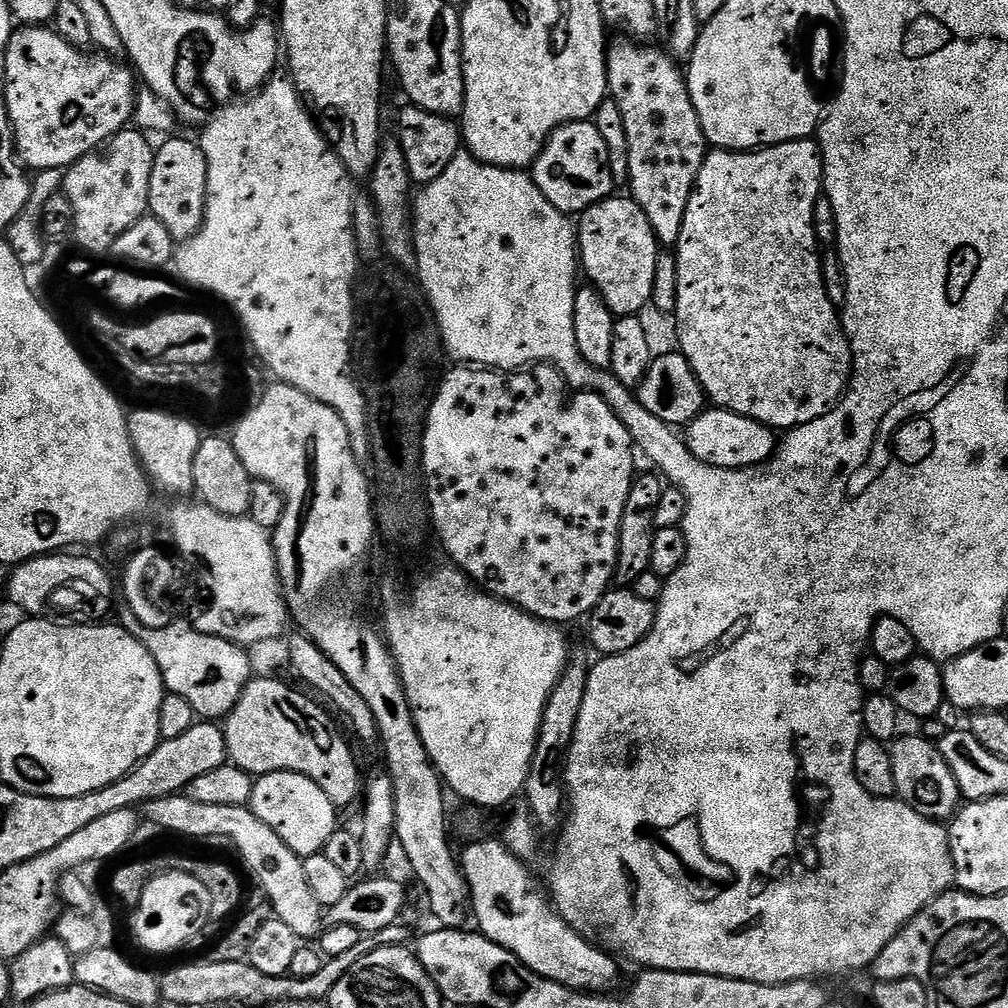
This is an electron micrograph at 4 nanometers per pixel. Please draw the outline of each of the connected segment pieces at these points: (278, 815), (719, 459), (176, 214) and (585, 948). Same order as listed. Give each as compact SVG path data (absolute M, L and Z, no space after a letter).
M271 772L259 777L252 785L252 799L250 807L294 854L301 858L323 853L327 840L337 832L336 823L337 805L322 794L320 787L310 778L297 772Z
M719 406L704 411L686 426L686 443L690 454L715 468L753 468L765 464L776 453L778 436L767 424Z
M168 138L161 148L155 149L152 158L148 212L170 230L173 240L183 242L202 226L205 206L206 160L199 143L195 139Z
M485 838L469 843L465 847L468 849L465 850L464 856L462 852L462 871L470 893L470 912L471 915L472 912L476 915L475 927L488 940L493 940L498 946L510 950L510 954L517 956L527 968L534 970L534 974L542 978L550 978L576 992L611 993L619 985L616 984L620 980L619 966L602 949L595 948L590 941L584 940L588 938L561 918L542 888L540 893L531 870L524 865L527 863L521 857L513 855L507 844L496 840Z

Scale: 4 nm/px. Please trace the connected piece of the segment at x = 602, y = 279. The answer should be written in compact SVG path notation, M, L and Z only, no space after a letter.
M609 198L590 206L578 216L578 264L588 275L587 283L599 292L613 317L634 316L649 307L654 290L654 266L658 255L658 241L644 211L635 200Z

